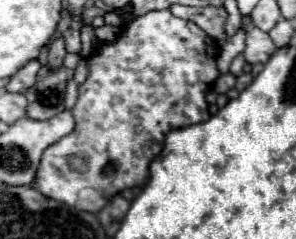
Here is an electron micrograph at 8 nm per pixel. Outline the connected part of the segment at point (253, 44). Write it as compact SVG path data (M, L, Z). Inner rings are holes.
M250 28L246 34L246 50L244 50L244 58L248 64L258 64L258 62L266 62L270 60L270 56L276 52L274 42L270 40L270 36L258 28Z

